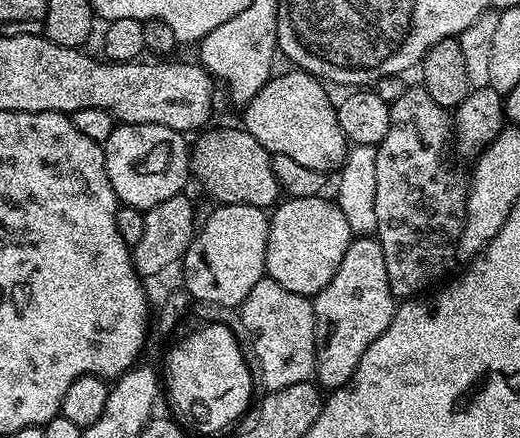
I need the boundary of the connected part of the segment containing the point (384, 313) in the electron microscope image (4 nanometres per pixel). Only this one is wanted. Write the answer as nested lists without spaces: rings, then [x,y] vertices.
[[[359,235],[345,251],[345,259],[341,259],[341,267],[333,279],[329,279],[320,293],[314,294],[315,306],[315,375],[314,380],[324,390],[334,391],[350,381],[357,363],[361,363],[361,355],[389,327],[397,308],[397,298],[391,294],[389,275],[385,271],[385,255],[378,239],[371,235]]]

